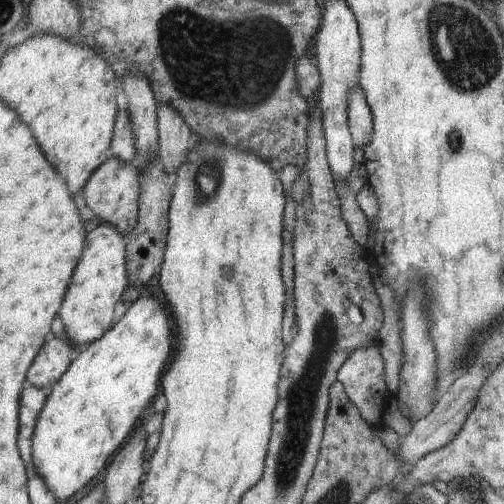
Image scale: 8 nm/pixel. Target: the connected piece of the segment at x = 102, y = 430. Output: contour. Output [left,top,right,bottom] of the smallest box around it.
[30,297,172,500]

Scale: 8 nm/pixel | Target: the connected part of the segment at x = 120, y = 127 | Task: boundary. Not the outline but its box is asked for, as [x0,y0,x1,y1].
[111,111,136,165]

